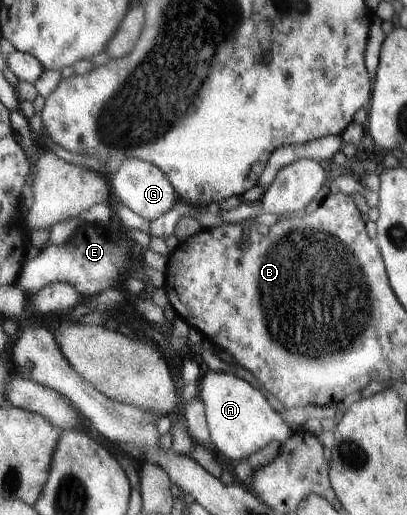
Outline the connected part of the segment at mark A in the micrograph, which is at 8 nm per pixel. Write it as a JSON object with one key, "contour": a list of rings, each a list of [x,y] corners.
{"contour":[[[209,371],[202,378],[201,398],[207,407],[210,429],[215,439],[217,451],[230,459],[247,459],[262,451],[274,441],[286,444],[295,435],[280,412],[272,407],[266,395],[252,383],[232,372]]]}

